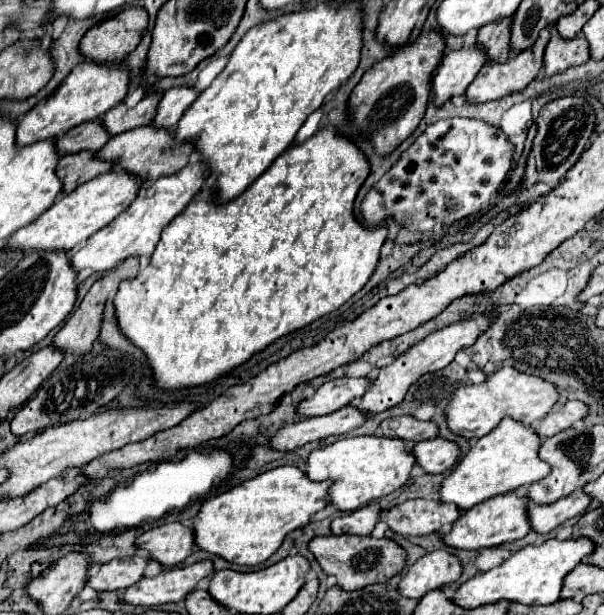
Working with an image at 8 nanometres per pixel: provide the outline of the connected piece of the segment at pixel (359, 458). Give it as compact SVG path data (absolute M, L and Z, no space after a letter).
M377 434L349 436L311 452L307 460L307 476L311 480L333 480L333 486L329 488L329 502L339 510L351 512L405 486L415 464L417 462L413 462L413 454L409 454L409 446L403 438L385 438Z

